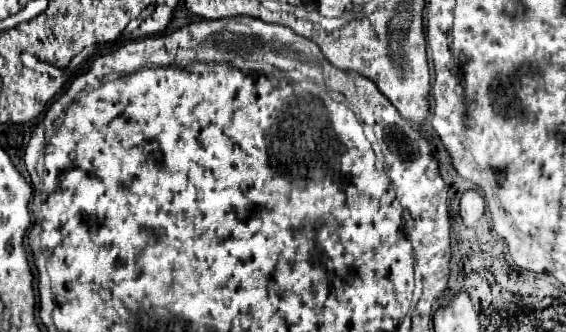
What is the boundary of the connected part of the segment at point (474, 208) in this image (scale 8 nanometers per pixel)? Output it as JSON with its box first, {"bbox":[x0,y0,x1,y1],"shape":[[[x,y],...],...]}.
{"bbox":[460,190,486,226],"shape":[[[468,190],[460,198],[460,218],[466,226],[474,226],[486,212],[486,202],[478,190]]]}

